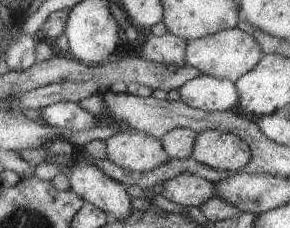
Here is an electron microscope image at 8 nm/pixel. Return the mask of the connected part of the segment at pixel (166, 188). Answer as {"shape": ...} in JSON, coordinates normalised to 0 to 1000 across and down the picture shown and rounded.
{"shape":[[[617,763],[555,803],[562,851],[583,882],[672,908],[738,855],[738,803],[666,763]]]}

